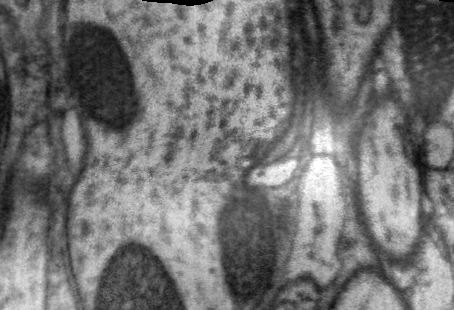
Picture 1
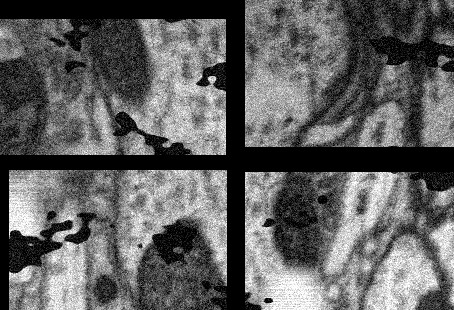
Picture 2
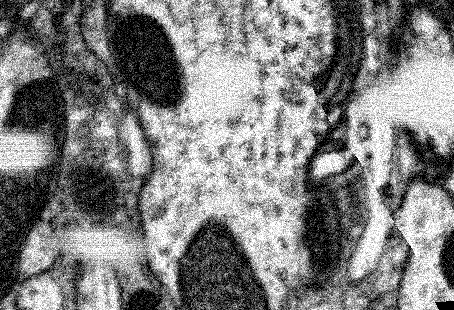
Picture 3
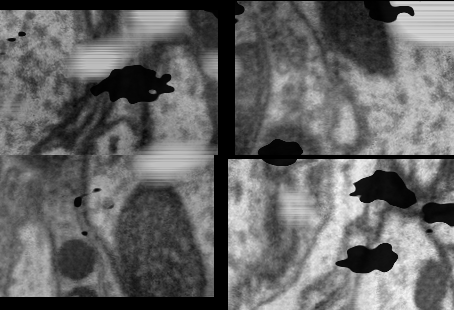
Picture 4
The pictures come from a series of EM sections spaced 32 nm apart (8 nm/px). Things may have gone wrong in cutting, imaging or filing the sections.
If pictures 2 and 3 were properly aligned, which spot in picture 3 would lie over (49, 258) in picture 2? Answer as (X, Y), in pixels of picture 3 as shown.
(79, 286)

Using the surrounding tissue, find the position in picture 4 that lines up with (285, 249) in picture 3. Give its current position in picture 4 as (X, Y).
(241, 238)

